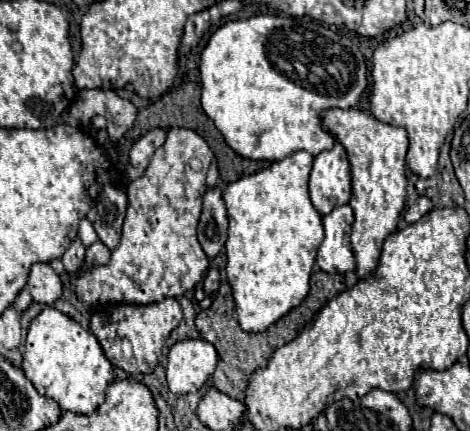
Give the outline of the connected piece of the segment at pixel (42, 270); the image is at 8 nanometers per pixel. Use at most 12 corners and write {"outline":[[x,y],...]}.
{"outline":[[34,263],[26,289],[36,303],[52,305],[62,281],[48,263]]}

